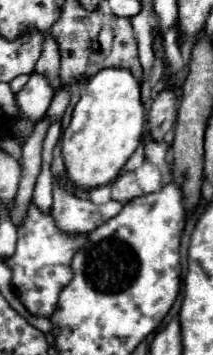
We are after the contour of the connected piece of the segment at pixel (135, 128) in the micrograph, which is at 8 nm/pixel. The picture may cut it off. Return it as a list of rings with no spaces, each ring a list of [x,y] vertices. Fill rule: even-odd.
[[[103,68],[91,80],[87,82],[85,94],[77,102],[73,110],[71,124],[63,132],[63,160],[65,160],[65,170],[71,182],[83,190],[109,184],[117,178],[119,170],[123,164],[129,160],[129,156],[135,152],[143,138],[143,128],[145,128],[145,110],[141,102],[141,86],[139,80],[131,74],[131,70],[125,68]]]

